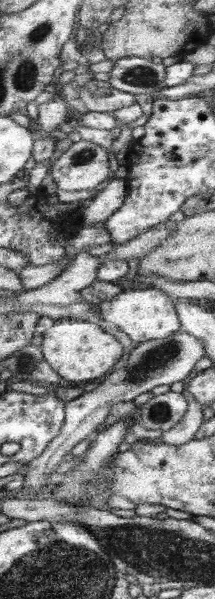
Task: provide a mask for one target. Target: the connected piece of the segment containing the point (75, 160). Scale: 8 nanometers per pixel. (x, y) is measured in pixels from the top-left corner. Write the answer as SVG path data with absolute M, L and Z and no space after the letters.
M79 140L73 142L69 149L57 155L53 160L50 175L57 185L57 189L66 192L85 191L101 186L111 174L109 165L109 153L103 151L99 145L92 141Z

